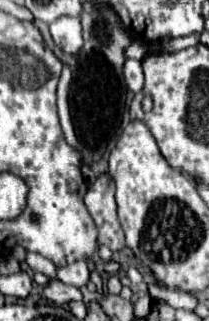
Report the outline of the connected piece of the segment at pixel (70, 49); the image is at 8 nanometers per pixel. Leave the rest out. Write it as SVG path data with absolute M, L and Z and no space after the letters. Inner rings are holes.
M61 17L51 25L51 37L57 47L61 47L69 55L77 55L83 47L81 37L81 21L73 17Z

